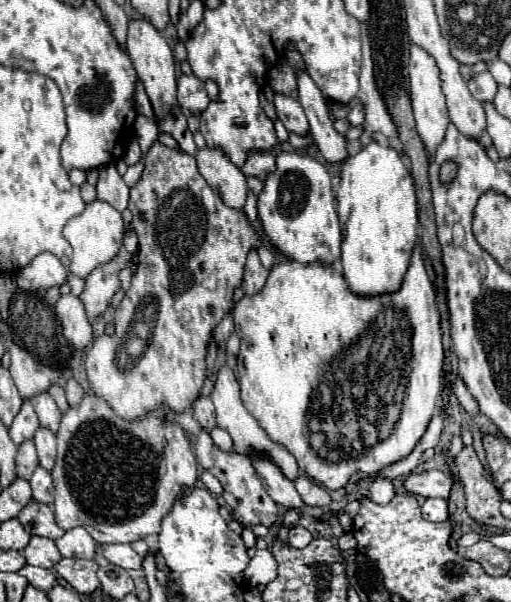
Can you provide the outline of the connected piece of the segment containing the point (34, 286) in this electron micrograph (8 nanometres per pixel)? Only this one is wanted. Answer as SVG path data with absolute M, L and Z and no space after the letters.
M43 252L29 266L19 270L17 284L20 289L29 292L41 290L41 288L49 290L53 286L59 288L67 284L67 276L69 272L63 266L63 262L51 252Z

